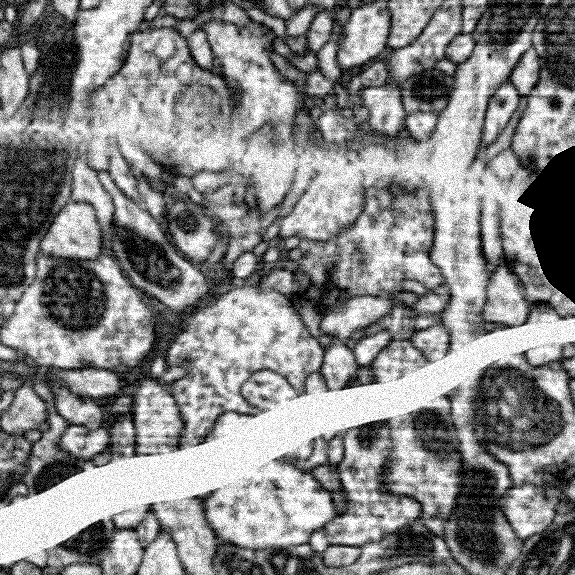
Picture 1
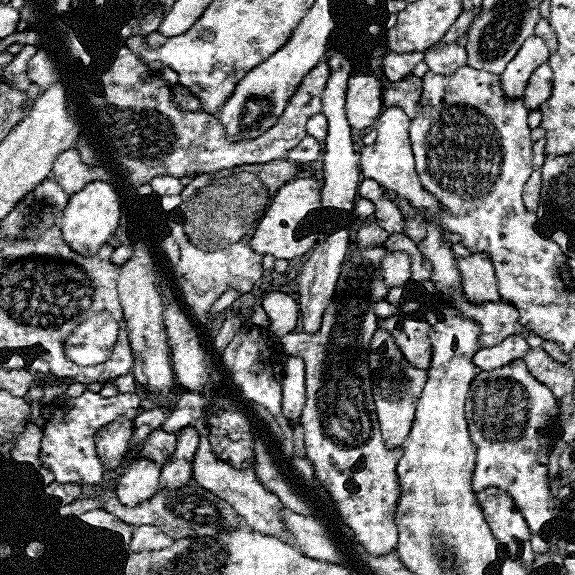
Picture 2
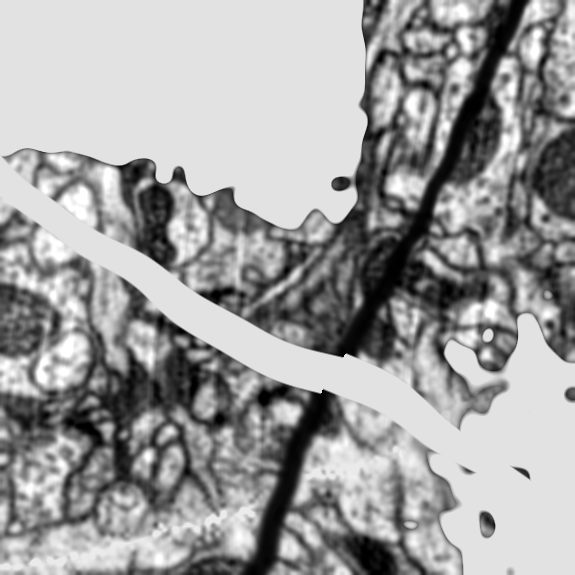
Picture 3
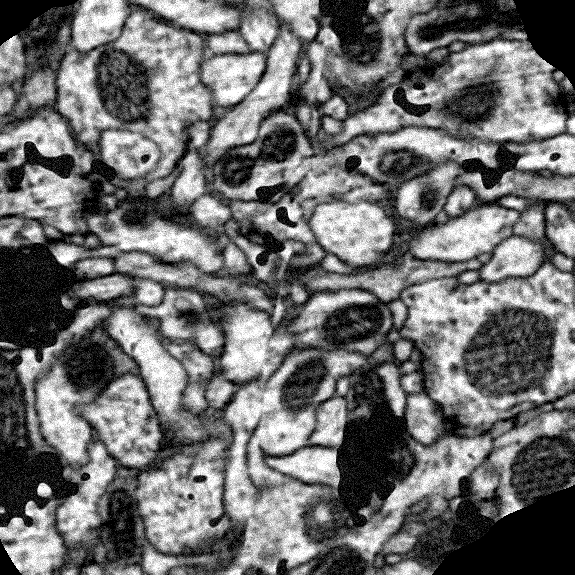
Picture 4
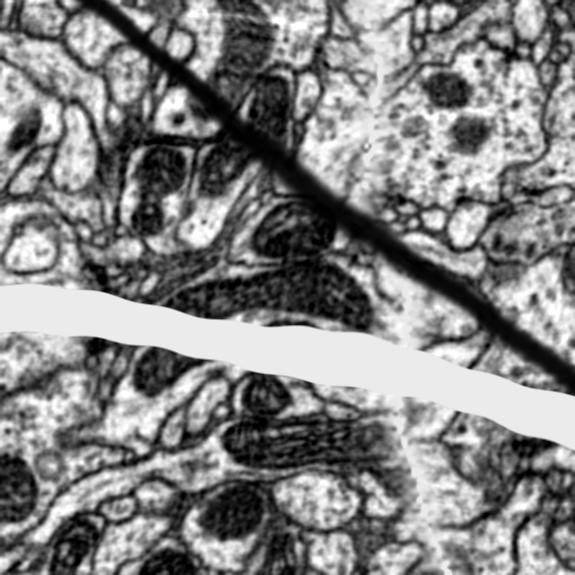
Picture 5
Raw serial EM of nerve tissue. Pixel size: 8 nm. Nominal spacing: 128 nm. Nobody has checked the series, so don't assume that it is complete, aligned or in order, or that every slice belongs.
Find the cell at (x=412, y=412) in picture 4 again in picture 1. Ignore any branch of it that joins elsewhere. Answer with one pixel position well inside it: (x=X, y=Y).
(x=505, y=306)

